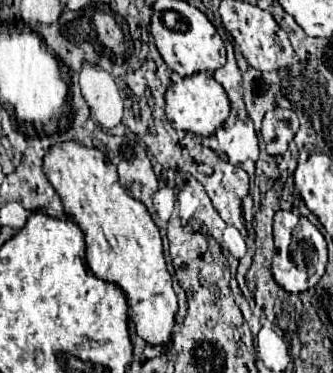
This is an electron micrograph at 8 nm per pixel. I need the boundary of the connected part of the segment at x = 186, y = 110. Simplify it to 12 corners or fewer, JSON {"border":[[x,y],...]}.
{"border":[[197,72],[171,82],[175,130],[211,136],[229,116],[223,86]]}

